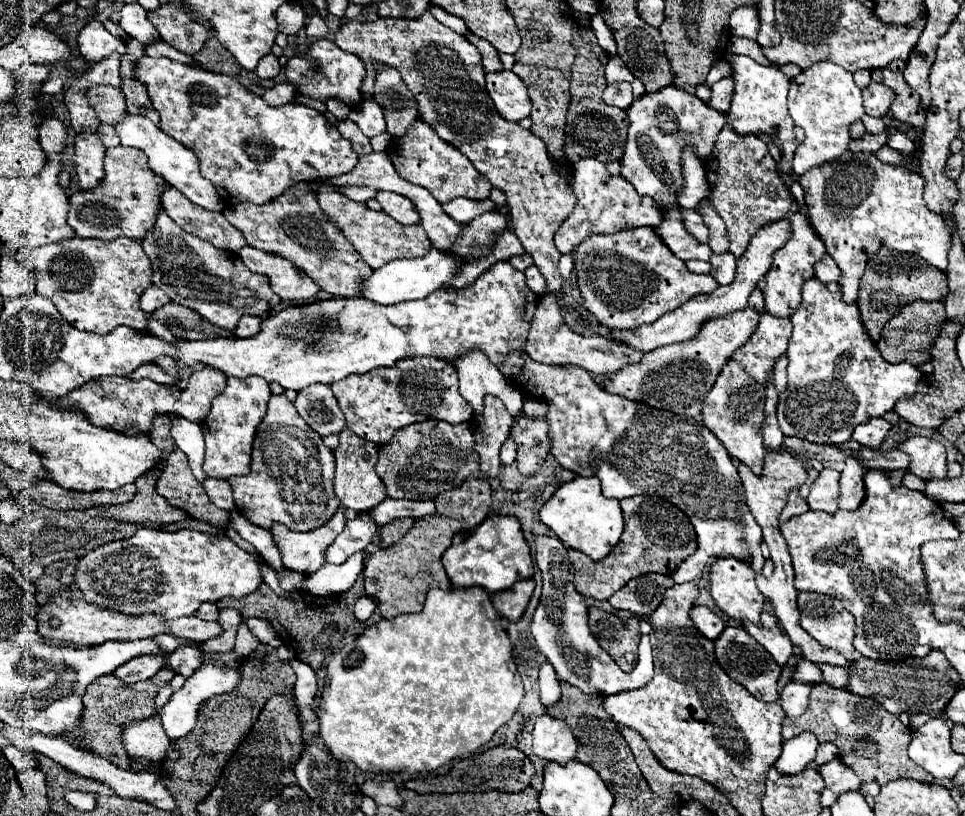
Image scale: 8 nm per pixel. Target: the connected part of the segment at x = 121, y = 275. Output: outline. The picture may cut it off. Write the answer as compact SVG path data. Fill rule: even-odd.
M73 236L39 248L19 248L15 260L35 274L37 294L49 298L71 326L91 334L109 334L119 324L135 330L147 328L147 314L141 310L139 298L151 286L153 270L139 240L107 242Z

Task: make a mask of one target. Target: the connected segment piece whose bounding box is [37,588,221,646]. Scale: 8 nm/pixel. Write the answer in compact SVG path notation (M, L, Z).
M77 588L61 590L53 594L37 612L39 634L51 642L59 644L77 644L77 646L97 646L107 640L139 640L139 638L155 638L159 634L181 636L193 640L197 644L217 638L221 634L221 626L217 622L205 622L197 616L183 616L179 620L163 620L163 616L143 614L143 616L127 616L123 612L111 612L109 608L99 608L99 604L89 604Z

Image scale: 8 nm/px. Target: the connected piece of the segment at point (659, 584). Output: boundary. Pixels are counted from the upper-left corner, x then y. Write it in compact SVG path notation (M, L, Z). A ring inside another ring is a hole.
M643 574L629 580L621 590L617 590L609 604L617 610L627 610L635 616L649 616L661 604L663 594L675 582L667 574Z

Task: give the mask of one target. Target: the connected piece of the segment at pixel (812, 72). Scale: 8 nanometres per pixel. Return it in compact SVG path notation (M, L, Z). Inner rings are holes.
M819 62L791 80L789 114L805 132L805 140L799 144L793 156L793 172L801 176L813 166L837 160L849 148L849 126L865 116L865 108L861 90L853 82L853 74L837 64Z

